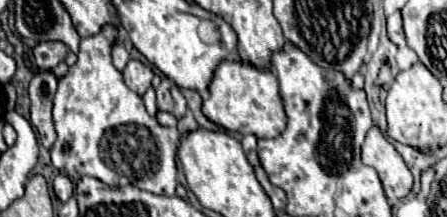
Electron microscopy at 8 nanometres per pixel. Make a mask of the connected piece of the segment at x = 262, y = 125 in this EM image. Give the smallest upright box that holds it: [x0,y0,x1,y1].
[203,61,285,137]

